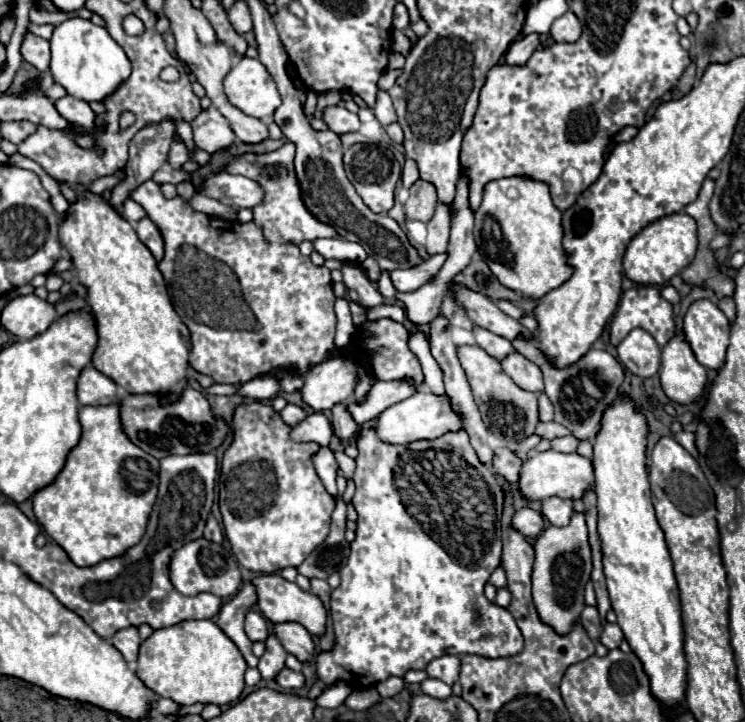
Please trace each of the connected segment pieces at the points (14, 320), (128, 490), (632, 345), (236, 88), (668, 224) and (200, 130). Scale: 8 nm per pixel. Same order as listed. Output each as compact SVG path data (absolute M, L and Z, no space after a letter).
M35 294L13 298L1 312L1 324L17 338L33 338L57 320L53 304Z
M81 406L79 420L83 434L79 444L67 454L63 470L57 478L33 494L33 512L43 530L67 552L77 566L95 566L103 560L123 556L135 546L147 528L151 508L157 498L159 460L137 448L119 426L119 406Z
M635 328L627 338L617 346L621 364L631 370L635 376L649 378L659 372L661 366L661 348L649 332Z
M243 56L237 62L237 66L233 66L231 72L225 76L223 86L225 86L225 94L227 94L229 102L233 106L237 106L239 110L243 110L245 114L255 116L255 118L271 116L273 108L277 108L281 104L281 96L279 96L279 90L275 86L275 80L271 78L271 74L267 72L267 68L257 58Z
M677 212L671 216L663 216L661 220L655 220L653 224L645 226L629 242L623 258L623 270L625 276L637 284L649 284L661 288L675 274L679 274L685 266L693 262L695 250L697 250L697 224L689 214Z
M209 106L203 110L193 122L193 140L195 146L205 152L219 152L231 148L231 144L237 142L235 132L229 126L229 120L217 112L215 106Z

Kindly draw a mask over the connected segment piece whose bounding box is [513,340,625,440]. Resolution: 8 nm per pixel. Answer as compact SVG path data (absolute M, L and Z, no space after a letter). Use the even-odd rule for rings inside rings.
M513 340L513 346L517 348L517 352L521 352L525 358L529 358L541 368L545 380L545 394L555 406L555 422L567 426L579 440L593 440L601 428L603 412L613 404L613 400L617 400L619 388L625 378L625 370L619 360L605 350L591 348L575 364L567 368L555 368L535 342Z

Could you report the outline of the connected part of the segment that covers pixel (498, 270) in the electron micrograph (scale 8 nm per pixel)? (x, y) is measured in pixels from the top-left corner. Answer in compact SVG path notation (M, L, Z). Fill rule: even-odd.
M521 178L493 180L485 186L483 202L475 212L477 252L505 288L539 300L573 274L561 244L561 218L563 214L551 202L547 184Z

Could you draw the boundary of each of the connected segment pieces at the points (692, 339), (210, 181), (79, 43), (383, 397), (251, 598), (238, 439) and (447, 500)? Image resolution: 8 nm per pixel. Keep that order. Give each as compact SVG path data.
M693 302L683 316L681 332L703 366L711 370L719 370L723 366L725 350L729 346L729 320L715 302Z
M221 172L207 178L201 192L209 198L215 198L235 208L255 208L263 202L263 194L265 194L255 180L229 172Z
M69 18L55 26L51 36L51 76L57 84L61 84L67 94L85 100L85 102L101 102L111 92L119 88L131 74L131 64L123 52L123 48L109 36L107 28L95 26L85 18Z
M391 380L391 382L375 382L373 388L369 390L369 396L365 404L353 404L349 402L349 412L353 420L363 426L365 422L377 418L383 410L389 406L413 396L415 392L421 390L421 384L413 380Z
M253 582L245 584L245 590L239 590L229 602L225 602L217 614L217 626L237 644L237 648L241 650L245 662L253 668L257 666L257 658L251 652L251 640L247 638L245 630L243 630L243 620L245 614L257 604L257 592Z
M251 402L251 404L239 404L233 412L233 420L231 420L231 426L233 426L233 440L229 442L225 454L223 454L223 462L221 462L221 476L219 476L219 510L221 510L221 516L223 516L223 526L225 526L225 534L231 542L231 548L233 548L233 554L235 558L239 560L239 564L247 570L253 570L253 572L263 572L263 574L273 574L273 572L279 572L287 566L293 566L297 568L329 534L329 524L331 524L331 514L333 514L333 508L335 508L335 500L327 494L323 482L319 480L317 472L315 472L315 466L313 466L313 460L311 456L321 448L319 444L315 442L293 442L289 432L291 432L291 426L283 422L281 414L275 412L275 408L271 404L265 404L265 402Z
M361 428L357 434L357 472L353 476L353 482L357 482L357 490L353 496L353 506L357 510L357 530L355 540L351 542L351 556L347 564L341 568L341 584L331 594L331 618L333 618L333 630L335 630L335 648L333 652L321 652L315 658L317 674L325 684L333 684L335 680L345 680L353 688L367 688L381 680L387 680L389 676L403 676L407 670L425 670L425 666L443 654L477 654L485 658L507 658L523 652L523 636L513 620L513 616L489 602L483 594L483 586L489 580L491 572L501 564L501 510L503 510L503 492L497 484L497 478L491 468L485 468L475 450L469 444L469 436L465 432L453 432L445 434L443 440L417 440L407 446L401 444L387 444L377 438L375 428Z

